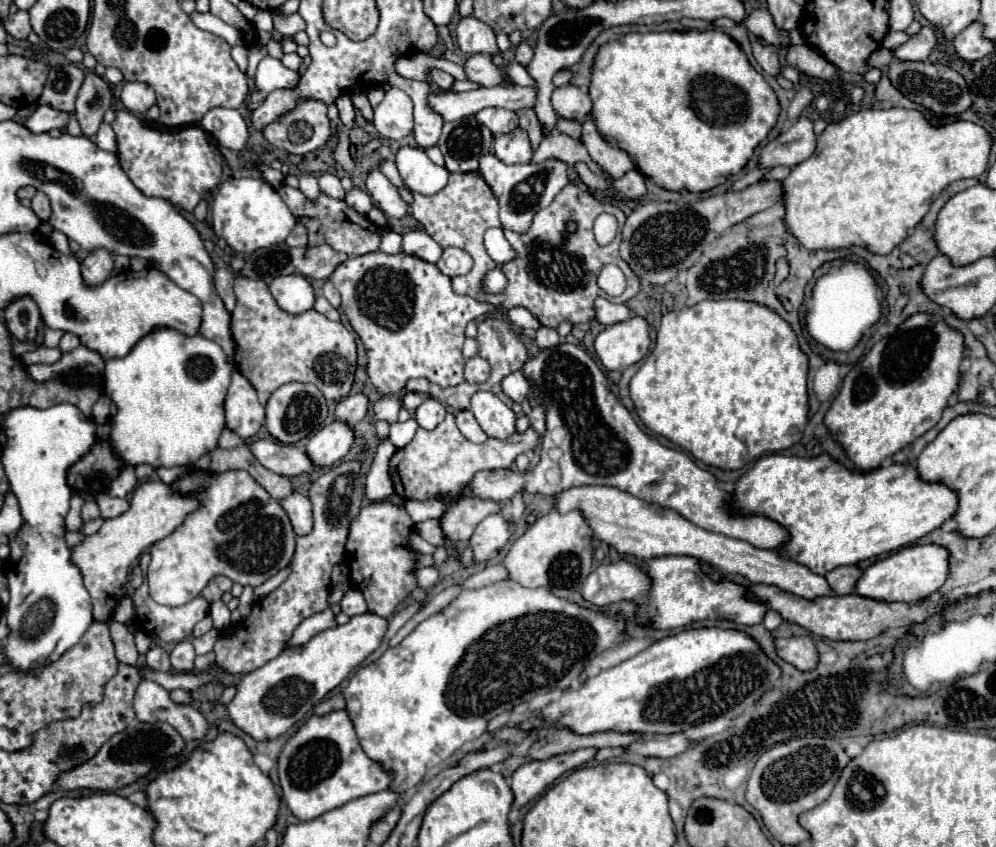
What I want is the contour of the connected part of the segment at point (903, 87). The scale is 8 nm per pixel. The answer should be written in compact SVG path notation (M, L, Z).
M891 62L889 64L889 80L891 84L915 104L929 108L935 116L959 116L961 112L971 108L971 96L967 84L959 72L945 64L929 64L929 62Z

